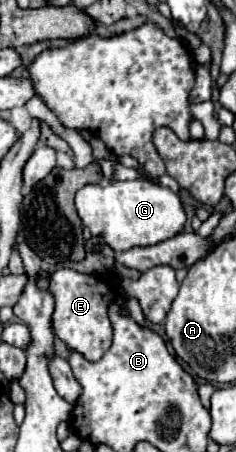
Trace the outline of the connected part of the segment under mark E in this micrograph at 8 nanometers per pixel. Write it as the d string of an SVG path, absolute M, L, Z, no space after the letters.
M58 269L50 275L48 291L54 297L52 327L70 349L82 353L88 361L98 361L112 343L112 325L108 319L108 305L116 297L114 285L96 275L82 275L72 269Z

